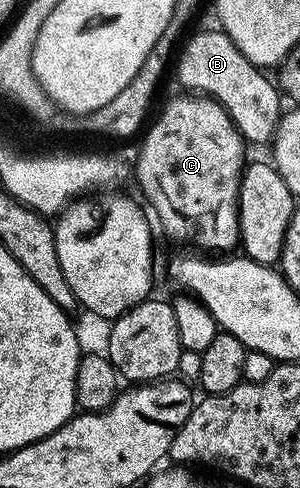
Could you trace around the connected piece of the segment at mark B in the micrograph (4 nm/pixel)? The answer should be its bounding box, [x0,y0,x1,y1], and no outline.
[175,30,281,145]

